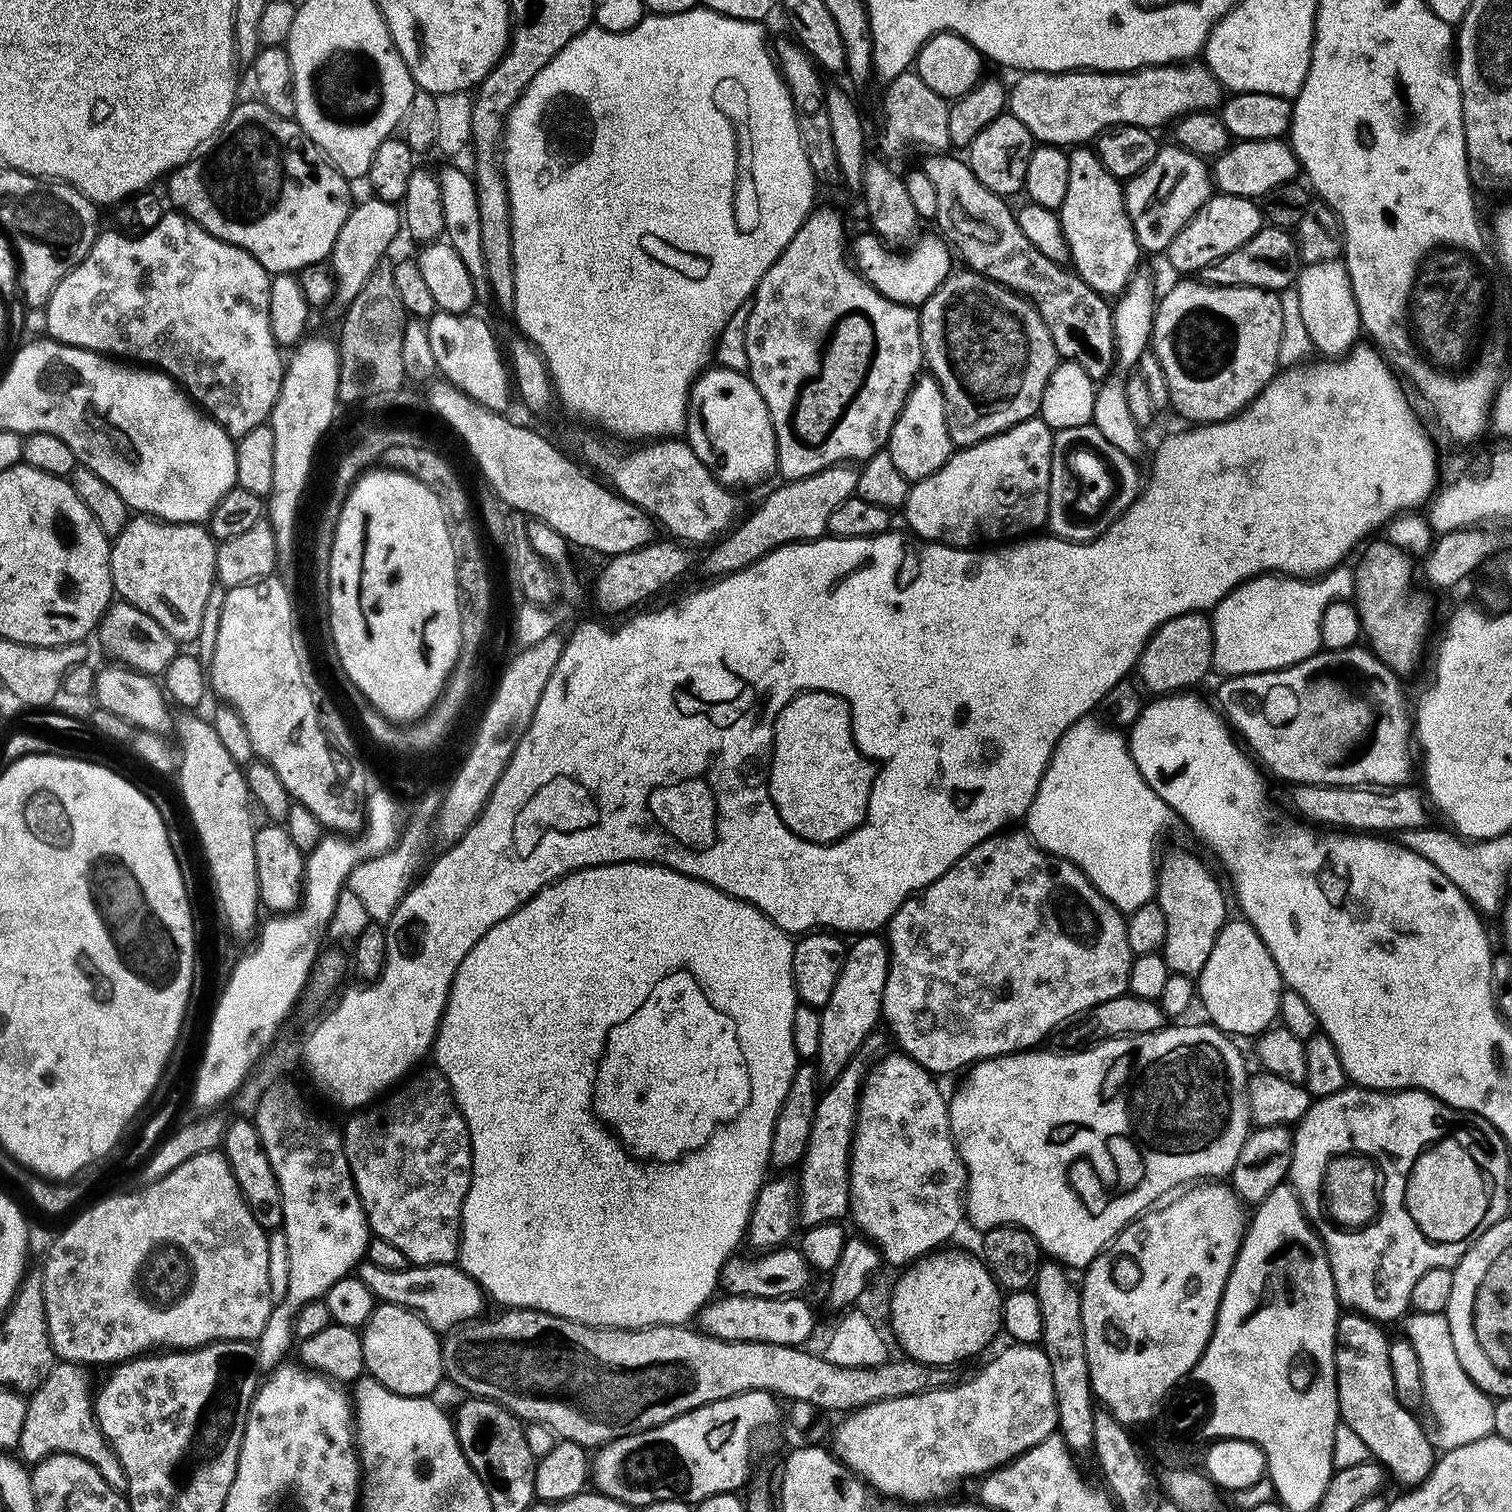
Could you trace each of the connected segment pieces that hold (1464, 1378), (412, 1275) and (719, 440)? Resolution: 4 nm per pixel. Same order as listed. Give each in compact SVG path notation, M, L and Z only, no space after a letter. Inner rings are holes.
M1412 1312L1403 1324L1403 1335L1414 1346L1414 1354L1418 1354L1420 1381L1424 1387L1423 1403L1432 1407L1437 1422L1444 1427L1443 1447L1466 1446L1470 1442L1478 1442L1478 1438L1493 1435L1496 1409L1493 1397L1480 1389L1466 1370L1462 1370L1462 1362L1458 1362L1458 1354L1454 1354L1454 1338L1450 1338L1447 1315L1444 1312Z
M364 1262L359 1265L358 1275L377 1301L417 1312L437 1334L447 1334L453 1328L475 1320L483 1313L480 1311L484 1308L486 1293L455 1263L436 1263L440 1264L428 1264L425 1268L409 1266L402 1270L382 1270L382 1266Z
M709 366L697 376L692 383L692 392L688 395L688 422L686 425L686 442L698 454L698 458L714 474L719 484L733 490L741 490L747 484L756 484L767 478L776 467L776 435L772 419L768 413L762 394L754 382L743 372L721 366Z

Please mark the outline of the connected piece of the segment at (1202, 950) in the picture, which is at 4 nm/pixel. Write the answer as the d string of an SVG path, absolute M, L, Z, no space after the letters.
M1172 852L1161 859L1156 873L1155 903L1159 904L1162 914L1166 914L1166 938L1162 955L1168 964L1169 973L1182 976L1199 977L1206 966L1206 958L1210 958L1210 950L1214 950L1214 942L1222 930L1225 920L1229 919L1228 904L1224 901L1224 892L1212 872L1192 852Z

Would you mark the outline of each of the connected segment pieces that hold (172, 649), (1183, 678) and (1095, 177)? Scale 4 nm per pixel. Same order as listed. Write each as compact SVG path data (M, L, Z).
M121 600L109 605L108 613L105 613L97 625L97 638L103 650L116 658L117 663L145 675L163 675L166 666L180 654L179 641L172 639L154 618L150 618L148 614L138 610L133 604Z
M1187 612L1170 618L1148 640L1134 669L1139 683L1152 694L1171 694L1195 689L1199 680L1213 671L1214 634L1211 619L1204 612Z
M1076 146L1067 153L1069 160L1069 186L1066 187L1065 200L1062 202L1060 208L1058 209L1058 215L1060 217L1060 225L1062 226L1062 234L1066 238L1068 243L1068 254L1070 257L1071 267L1074 269L1077 276L1081 276L1083 280L1096 292L1100 293L1101 296L1105 298L1116 298L1120 296L1122 291L1127 287L1127 285L1132 280L1138 272L1138 267L1136 263L1139 262L1140 256L1142 257L1142 249L1140 243L1136 241L1136 235L1134 234L1134 226L1130 222L1128 217L1128 211L1124 205L1124 184L1117 180L1116 176L1106 170L1106 166L1102 166L1100 157L1096 155L1095 151L1088 146Z

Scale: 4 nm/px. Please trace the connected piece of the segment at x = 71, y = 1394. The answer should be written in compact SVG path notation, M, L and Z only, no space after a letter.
M58 1362L35 1392L27 1397L28 1409L26 1422L22 1422L19 1455L25 1461L39 1462L56 1452L69 1452L89 1460L112 1488L127 1489L128 1479L124 1467L120 1465L111 1443L104 1439L96 1421L94 1392L91 1387L88 1389L88 1376L84 1372L87 1371L81 1365Z

